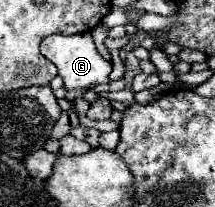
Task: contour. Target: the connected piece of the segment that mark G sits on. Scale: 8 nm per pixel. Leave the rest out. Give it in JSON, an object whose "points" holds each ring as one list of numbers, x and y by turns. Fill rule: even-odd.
{"points":[[78,33,78,35,48,35,40,43,40,51,46,59,50,59,58,67,58,75,64,79,66,91,72,89,88,89,94,85,106,85,110,83,112,63,106,61,94,45,94,39,90,33]]}

